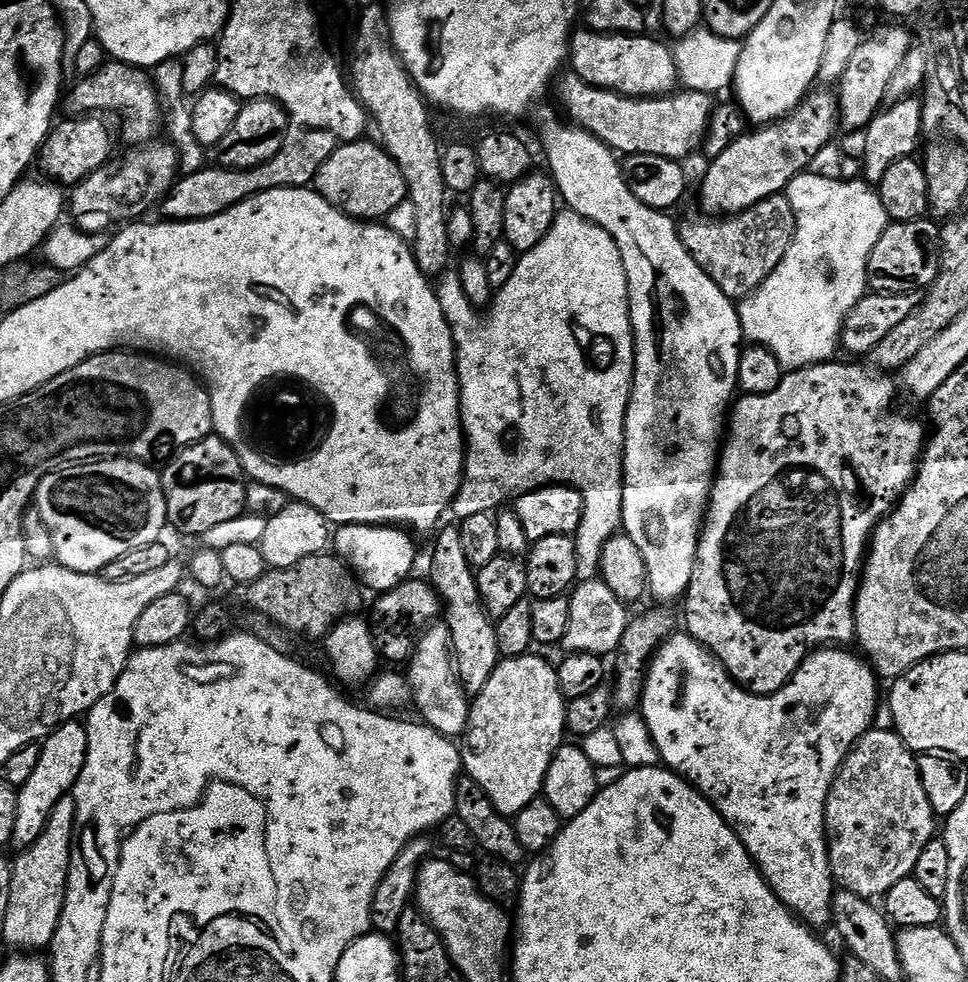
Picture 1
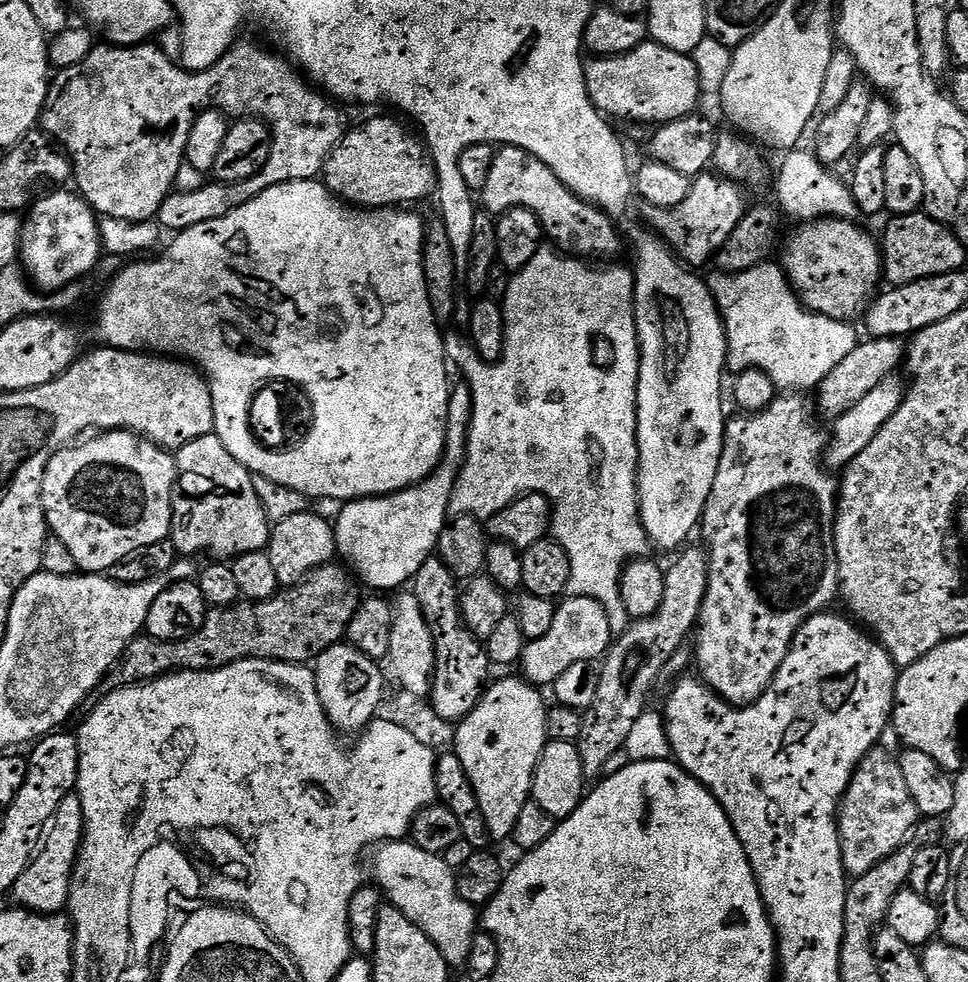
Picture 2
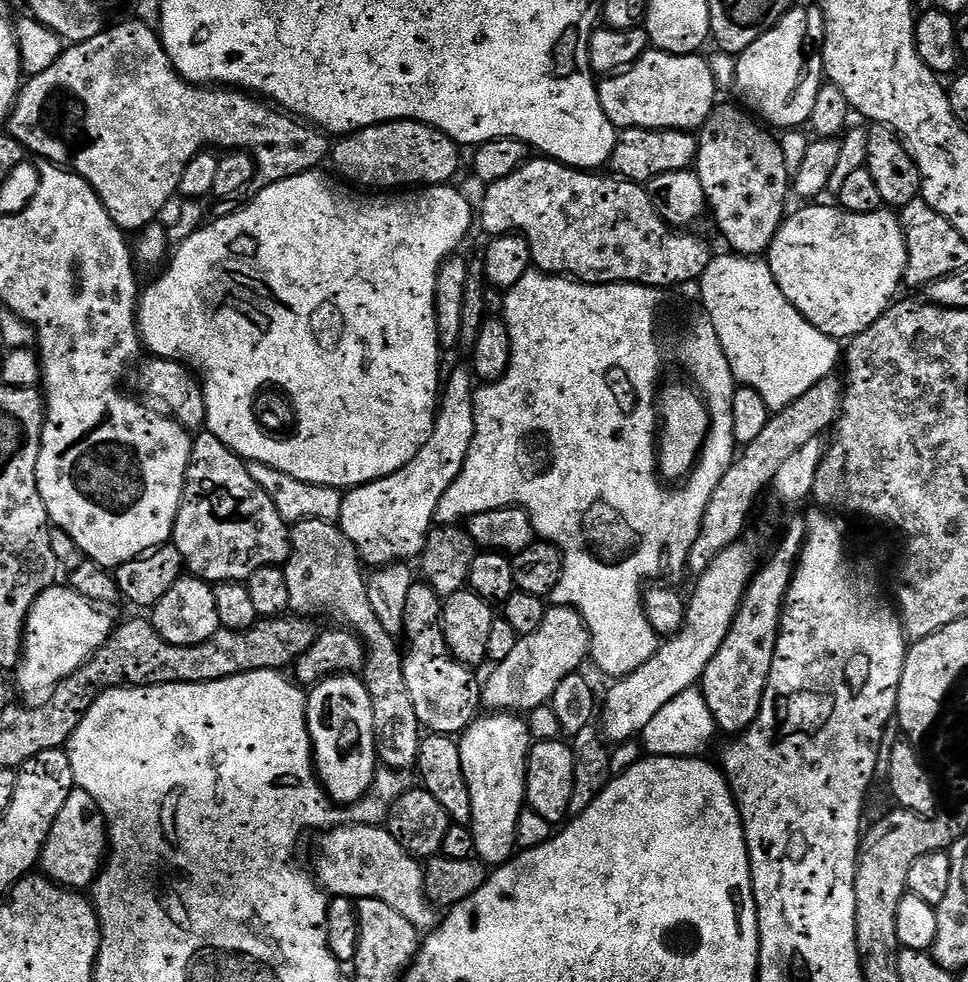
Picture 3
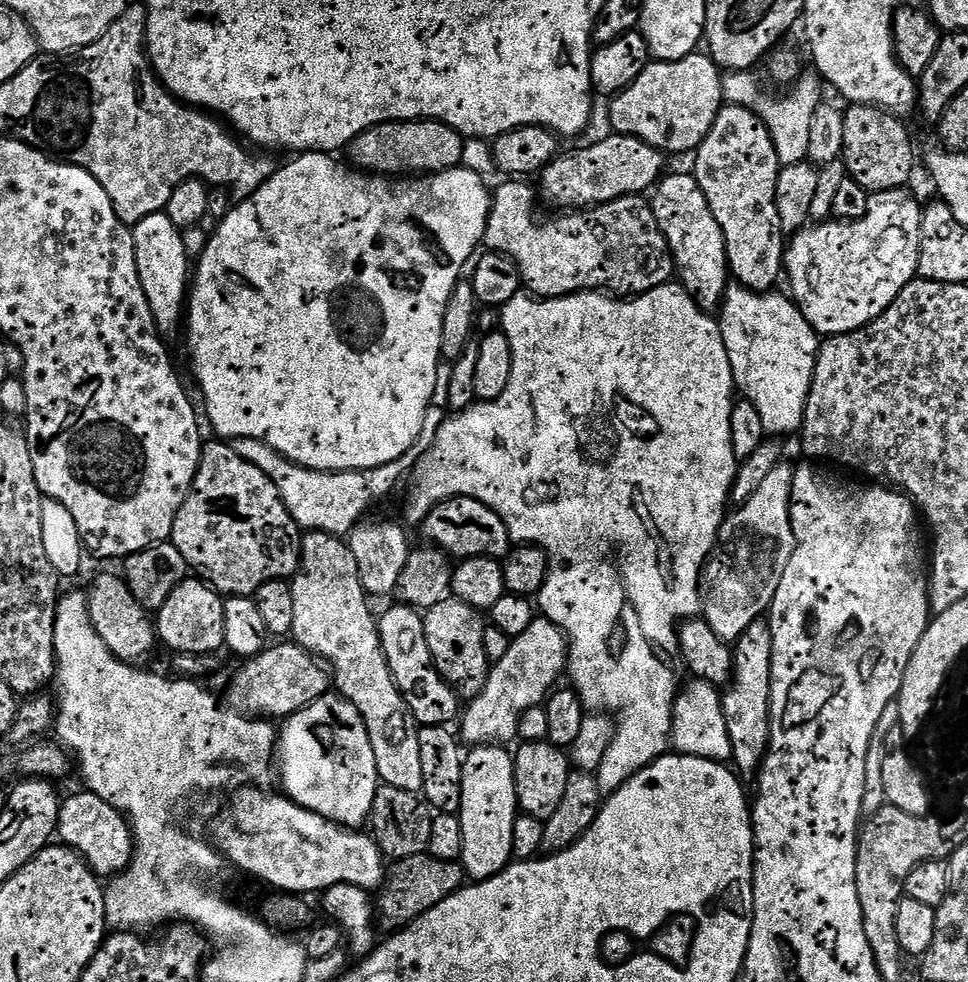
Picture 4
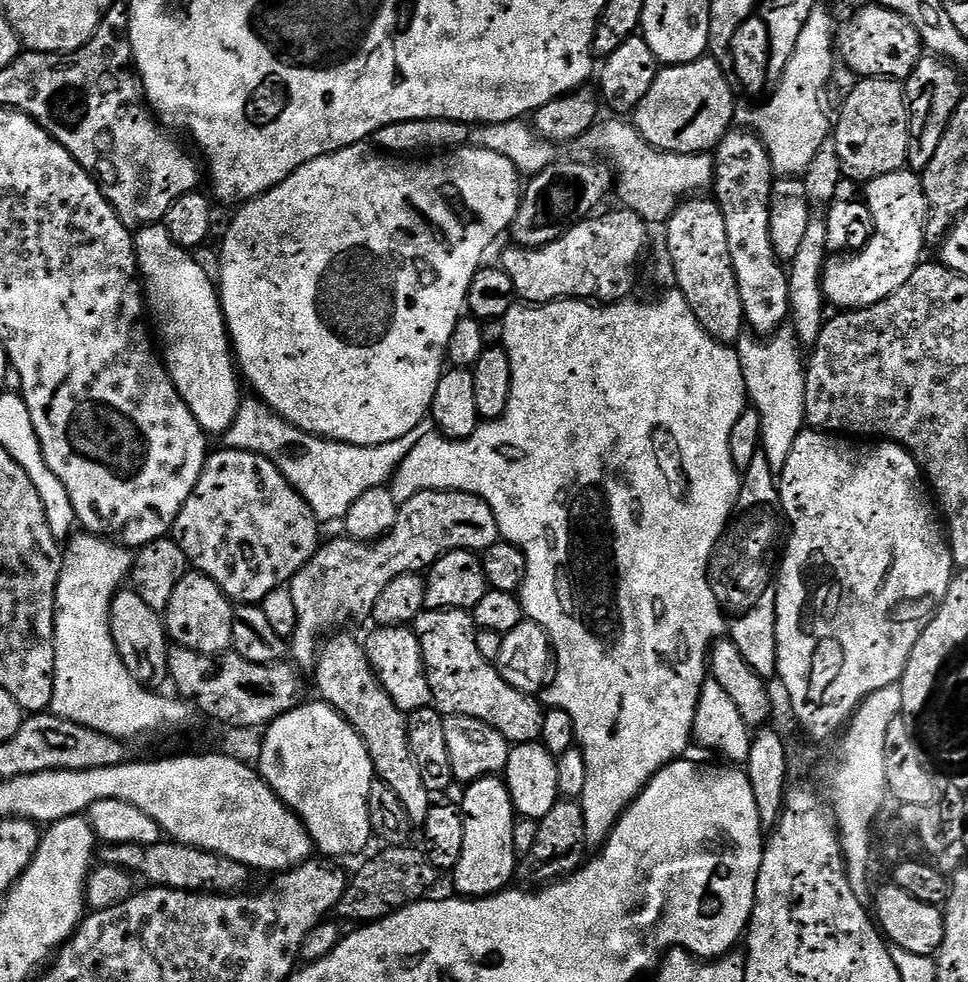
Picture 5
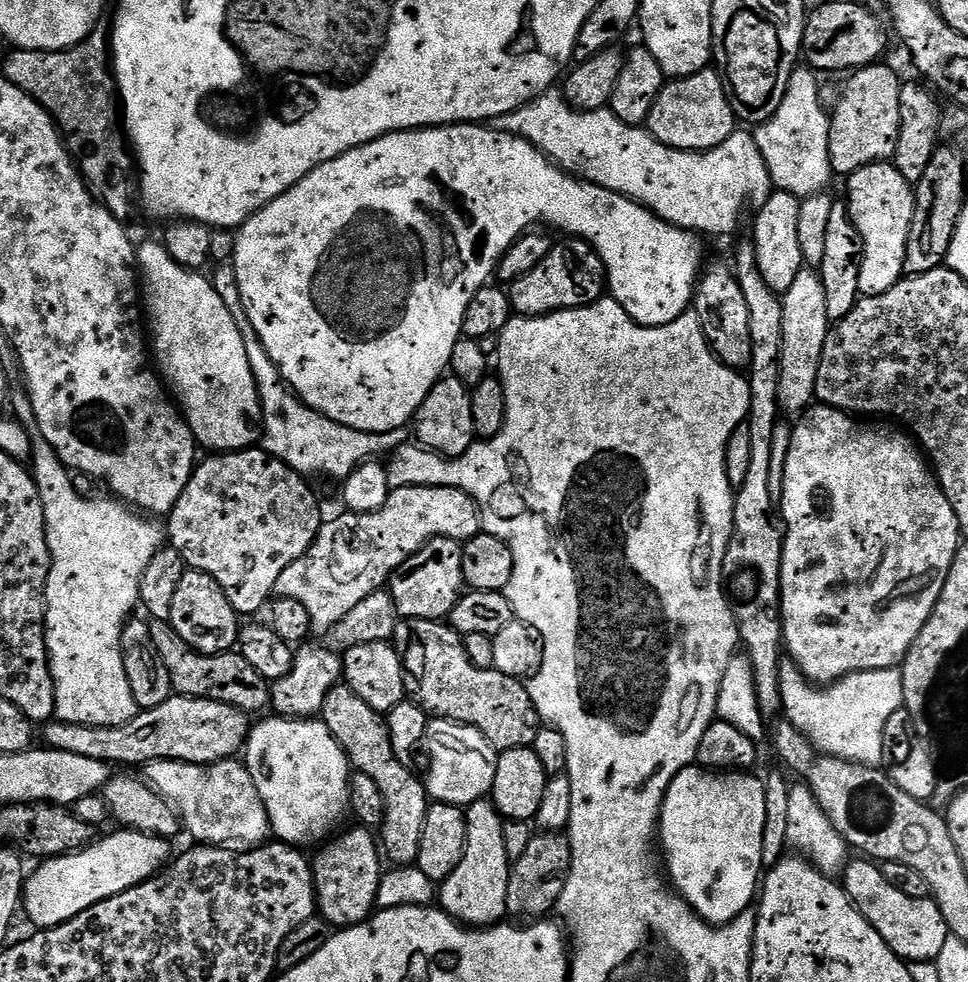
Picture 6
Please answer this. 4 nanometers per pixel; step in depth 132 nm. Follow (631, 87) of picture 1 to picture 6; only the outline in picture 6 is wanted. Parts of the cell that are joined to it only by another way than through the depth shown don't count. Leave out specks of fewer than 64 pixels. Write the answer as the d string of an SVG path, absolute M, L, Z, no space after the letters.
M709 66L698 74L669 79L654 102L654 110L650 110L646 127L655 140L668 148L709 152L737 131L738 121L728 101L723 78L715 67Z

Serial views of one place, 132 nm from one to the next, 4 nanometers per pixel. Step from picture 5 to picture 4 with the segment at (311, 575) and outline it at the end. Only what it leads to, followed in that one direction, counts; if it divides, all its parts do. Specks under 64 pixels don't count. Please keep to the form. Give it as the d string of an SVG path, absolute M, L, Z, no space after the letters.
M456 496L452 500L445 500L433 508L432 513L424 519L422 525L425 541L441 548L453 558L467 558L470 556L491 556L503 558L513 547L512 535L506 530L506 522L490 510L482 502L469 496Z

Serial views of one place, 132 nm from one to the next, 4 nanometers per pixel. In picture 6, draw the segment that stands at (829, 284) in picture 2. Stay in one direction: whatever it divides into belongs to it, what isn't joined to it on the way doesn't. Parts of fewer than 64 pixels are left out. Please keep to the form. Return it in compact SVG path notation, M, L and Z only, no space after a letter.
M892 162L862 166L862 170L847 177L848 213L858 226L858 234L864 239L864 261L858 274L861 296L886 294L899 282L906 262L907 238L910 236L911 219L914 218L915 191L913 185L898 174Z

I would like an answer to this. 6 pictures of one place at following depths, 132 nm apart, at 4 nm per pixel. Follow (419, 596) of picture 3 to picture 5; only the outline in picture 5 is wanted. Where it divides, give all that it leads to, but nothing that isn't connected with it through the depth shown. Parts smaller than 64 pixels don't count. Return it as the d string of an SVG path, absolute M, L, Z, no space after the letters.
M411 627L381 628L363 641L364 653L368 656L370 666L380 685L384 687L386 694L405 714L414 710L422 710L432 704L432 691L428 679L424 673L424 659L420 638Z

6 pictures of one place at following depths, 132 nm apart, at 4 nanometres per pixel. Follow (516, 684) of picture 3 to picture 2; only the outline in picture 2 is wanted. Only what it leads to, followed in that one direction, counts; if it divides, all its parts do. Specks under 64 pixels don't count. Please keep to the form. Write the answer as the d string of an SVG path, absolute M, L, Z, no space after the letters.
M568 596L559 601L554 623L544 637L525 643L519 667L524 668L523 679L537 686L555 685L565 670L578 662L596 662L614 643L614 633L606 610L594 598Z

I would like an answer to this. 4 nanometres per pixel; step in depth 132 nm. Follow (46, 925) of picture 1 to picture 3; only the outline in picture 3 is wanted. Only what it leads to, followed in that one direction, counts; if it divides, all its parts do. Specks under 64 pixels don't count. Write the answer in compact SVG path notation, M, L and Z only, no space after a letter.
M73 787L66 802L62 802L62 810L58 810L58 818L54 818L54 826L40 854L39 867L45 868L47 879L66 888L84 890L96 880L105 863L108 847L109 834L103 813L86 790Z

